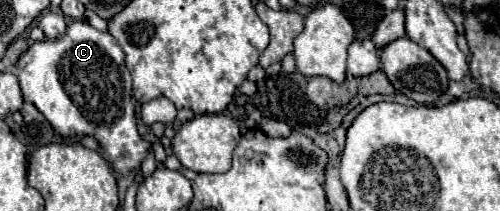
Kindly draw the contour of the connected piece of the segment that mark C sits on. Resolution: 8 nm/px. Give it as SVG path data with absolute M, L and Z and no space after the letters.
M84 19L72 21L62 37L54 41L36 41L34 45L30 45L30 49L18 57L16 69L24 101L32 103L48 119L56 133L60 133L62 137L94 135L100 141L102 151L106 153L106 159L112 163L116 173L128 173L142 163L150 149L150 143L140 139L138 135L132 103L132 79L124 65L124 53L110 33L94 29Z

